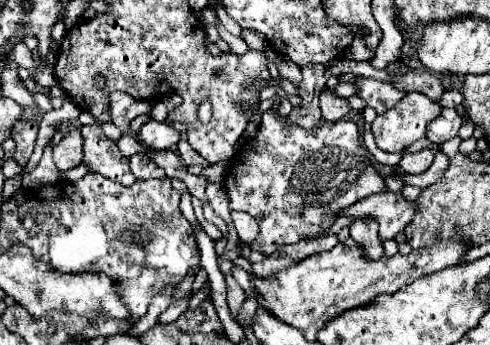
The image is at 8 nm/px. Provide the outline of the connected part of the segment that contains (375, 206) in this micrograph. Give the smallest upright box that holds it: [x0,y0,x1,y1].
[339,192,415,240]

